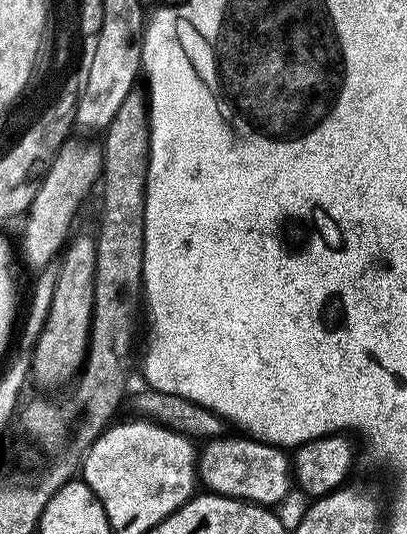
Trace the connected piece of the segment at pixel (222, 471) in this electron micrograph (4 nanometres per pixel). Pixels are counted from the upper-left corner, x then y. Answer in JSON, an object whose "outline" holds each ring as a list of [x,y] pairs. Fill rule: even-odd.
{"outline":[[[225,436],[213,438],[203,443],[198,454],[198,478],[204,482],[209,491],[213,494],[221,494],[227,498],[241,498],[243,502],[254,502],[269,508],[275,507],[275,502],[280,502],[288,494],[288,489],[294,486],[294,466],[283,449],[279,446],[271,446],[269,442],[258,442],[251,436],[239,436],[232,438]]]}

